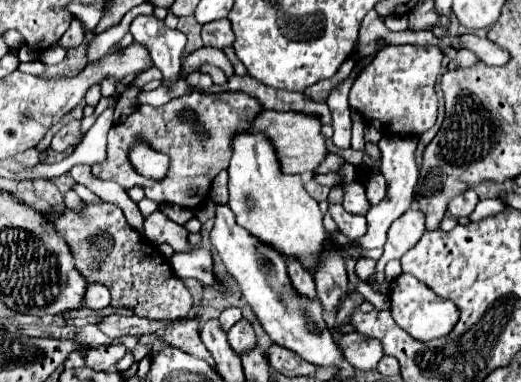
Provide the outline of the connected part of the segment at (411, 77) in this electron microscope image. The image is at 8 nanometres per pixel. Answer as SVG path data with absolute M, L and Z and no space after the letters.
M387 46L357 76L349 92L349 104L381 134L419 136L437 120L435 82L441 74L443 52L439 46Z

